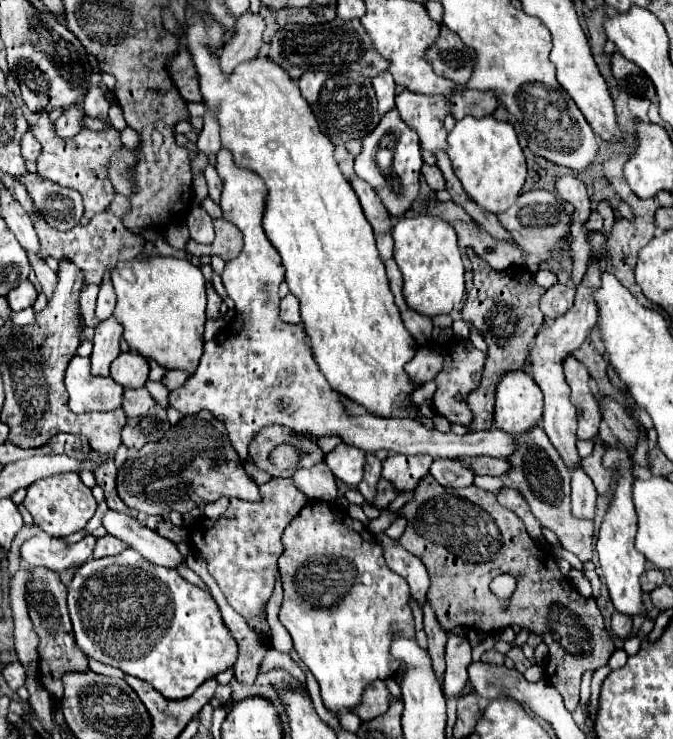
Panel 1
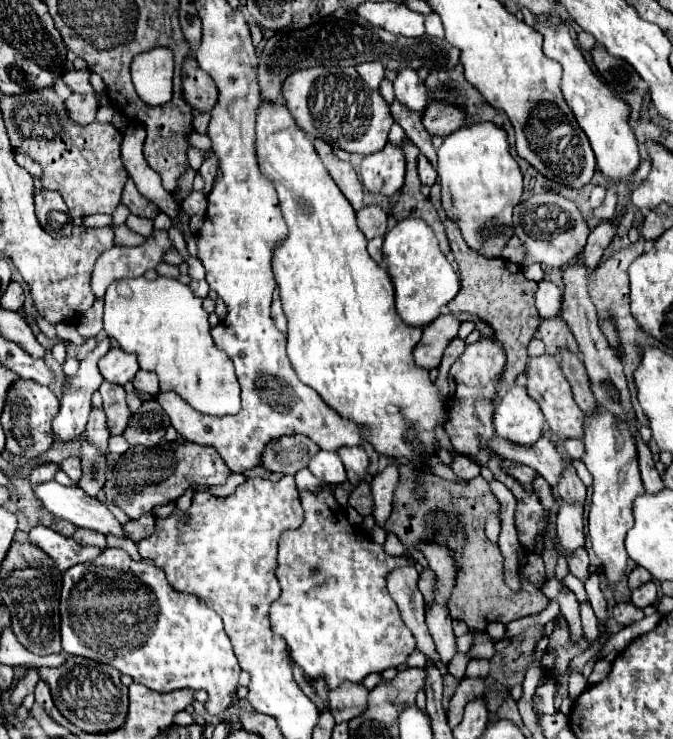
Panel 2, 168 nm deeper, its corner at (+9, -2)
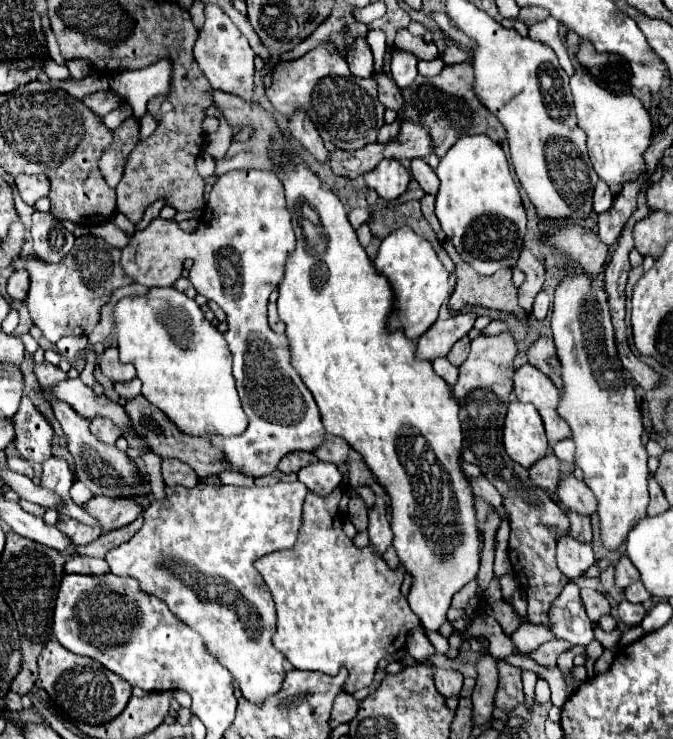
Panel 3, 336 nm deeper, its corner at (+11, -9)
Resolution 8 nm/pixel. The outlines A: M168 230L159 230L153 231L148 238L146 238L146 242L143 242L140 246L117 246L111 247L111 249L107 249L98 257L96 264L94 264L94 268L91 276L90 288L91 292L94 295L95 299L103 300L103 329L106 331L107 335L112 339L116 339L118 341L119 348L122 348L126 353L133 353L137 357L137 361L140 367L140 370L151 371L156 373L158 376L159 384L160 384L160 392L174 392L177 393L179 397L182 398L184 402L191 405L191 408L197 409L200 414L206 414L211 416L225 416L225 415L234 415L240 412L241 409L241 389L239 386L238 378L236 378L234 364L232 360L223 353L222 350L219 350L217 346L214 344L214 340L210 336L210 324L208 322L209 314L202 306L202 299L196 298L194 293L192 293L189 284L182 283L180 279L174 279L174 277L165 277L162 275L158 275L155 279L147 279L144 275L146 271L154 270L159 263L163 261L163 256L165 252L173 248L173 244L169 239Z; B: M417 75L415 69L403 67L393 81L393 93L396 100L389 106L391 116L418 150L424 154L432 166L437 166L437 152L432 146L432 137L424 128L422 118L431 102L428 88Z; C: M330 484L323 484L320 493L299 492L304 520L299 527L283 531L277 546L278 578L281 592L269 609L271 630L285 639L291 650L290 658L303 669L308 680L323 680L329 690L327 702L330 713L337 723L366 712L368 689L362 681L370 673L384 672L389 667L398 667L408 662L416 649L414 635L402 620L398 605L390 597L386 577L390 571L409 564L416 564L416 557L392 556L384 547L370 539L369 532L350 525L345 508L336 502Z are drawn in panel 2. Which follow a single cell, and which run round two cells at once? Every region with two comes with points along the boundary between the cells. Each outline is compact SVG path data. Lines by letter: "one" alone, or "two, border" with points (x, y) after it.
A: two, border (142, 276), (117, 278), (106, 288), (103, 299)
B: two, border (396, 100), (408, 108), (420, 116)
C: two, border (361, 684), (345, 681), (329, 690)

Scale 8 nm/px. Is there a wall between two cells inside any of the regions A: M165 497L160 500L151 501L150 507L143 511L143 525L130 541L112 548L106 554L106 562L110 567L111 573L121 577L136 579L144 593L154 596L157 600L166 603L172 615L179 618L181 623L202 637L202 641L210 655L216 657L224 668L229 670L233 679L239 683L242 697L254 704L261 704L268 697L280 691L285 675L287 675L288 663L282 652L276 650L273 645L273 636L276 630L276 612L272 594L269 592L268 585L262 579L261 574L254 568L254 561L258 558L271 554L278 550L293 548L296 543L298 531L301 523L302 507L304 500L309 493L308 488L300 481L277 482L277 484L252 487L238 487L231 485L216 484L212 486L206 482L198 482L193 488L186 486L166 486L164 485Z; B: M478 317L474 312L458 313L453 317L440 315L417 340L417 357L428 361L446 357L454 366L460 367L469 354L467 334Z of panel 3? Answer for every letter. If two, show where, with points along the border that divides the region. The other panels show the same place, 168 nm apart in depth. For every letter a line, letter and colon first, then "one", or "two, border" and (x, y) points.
A: one
B: two, border (466, 335), (460, 337), (451, 346), (446, 356)

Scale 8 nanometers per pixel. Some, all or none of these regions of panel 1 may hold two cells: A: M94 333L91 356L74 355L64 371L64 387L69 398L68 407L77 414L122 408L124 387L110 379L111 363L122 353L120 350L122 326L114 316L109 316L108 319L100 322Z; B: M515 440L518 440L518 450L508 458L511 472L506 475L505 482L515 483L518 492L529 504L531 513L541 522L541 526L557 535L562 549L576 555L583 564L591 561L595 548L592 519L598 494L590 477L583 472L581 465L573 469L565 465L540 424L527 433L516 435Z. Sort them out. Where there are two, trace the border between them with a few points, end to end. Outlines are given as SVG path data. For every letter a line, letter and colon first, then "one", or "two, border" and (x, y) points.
A: two, border (88, 357), (89, 372), (92, 375), (103, 376), (109, 379)
B: two, border (572, 469), (569, 480), (570, 512), (579, 519), (591, 520)

